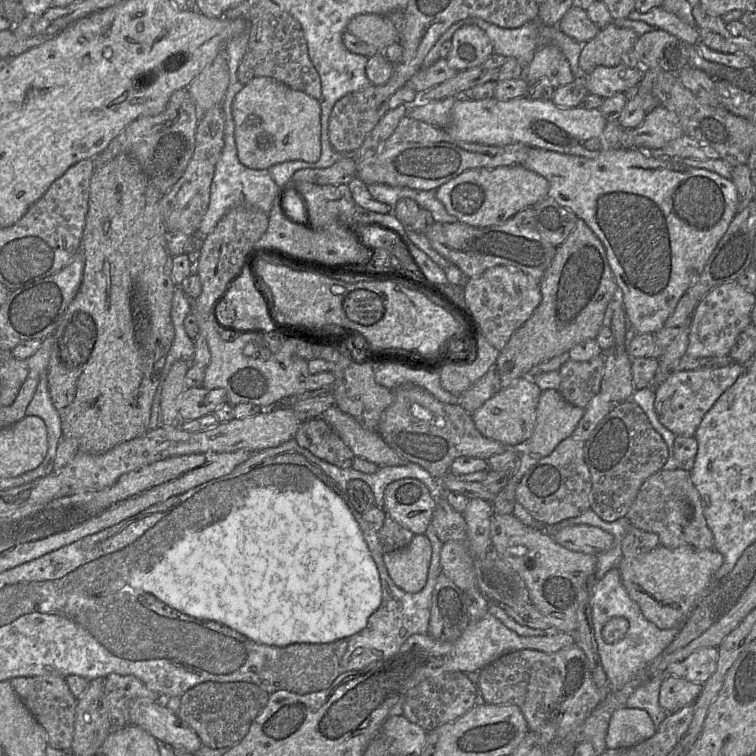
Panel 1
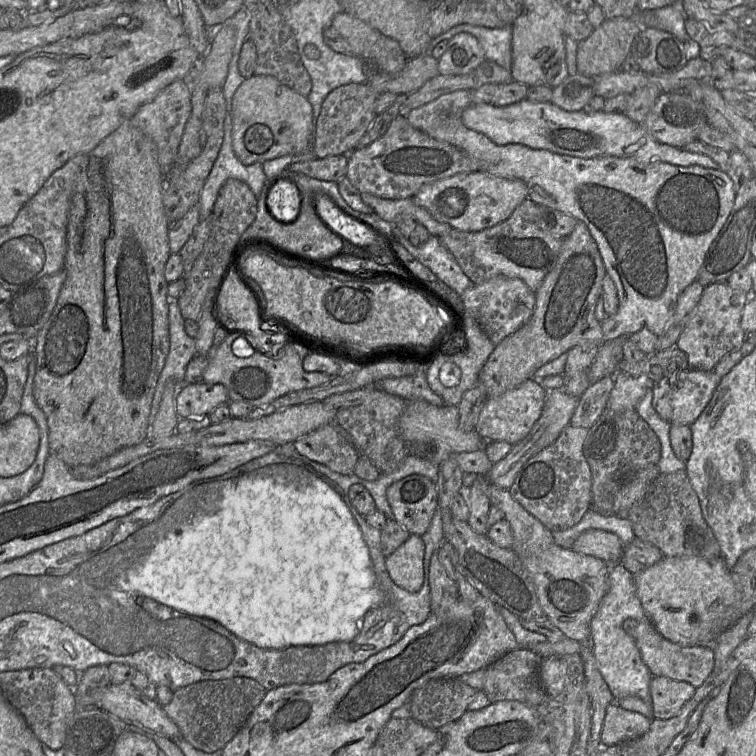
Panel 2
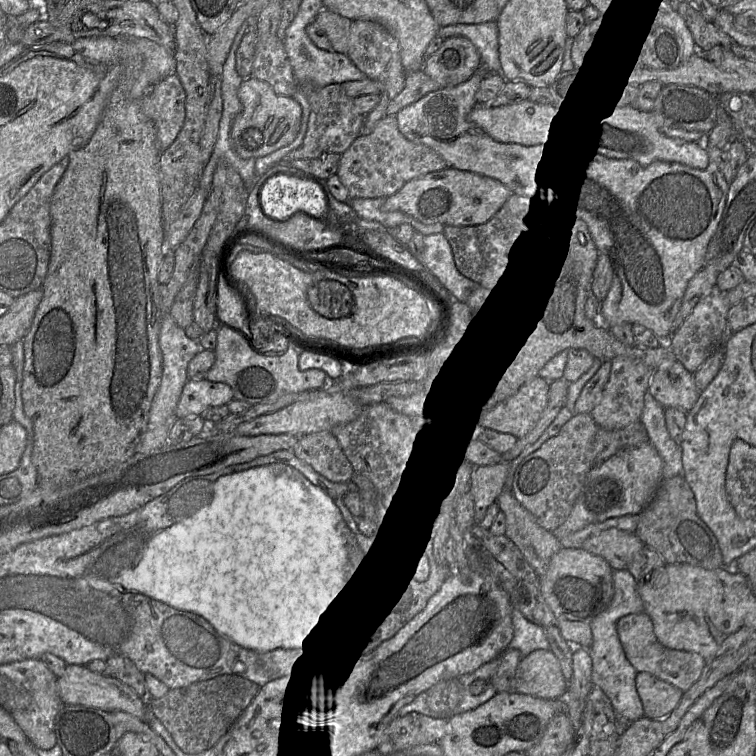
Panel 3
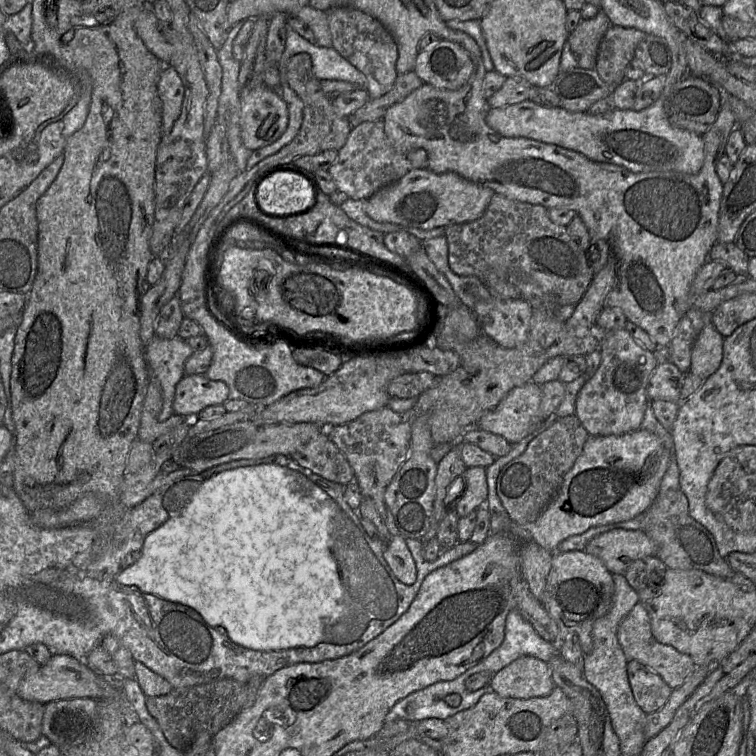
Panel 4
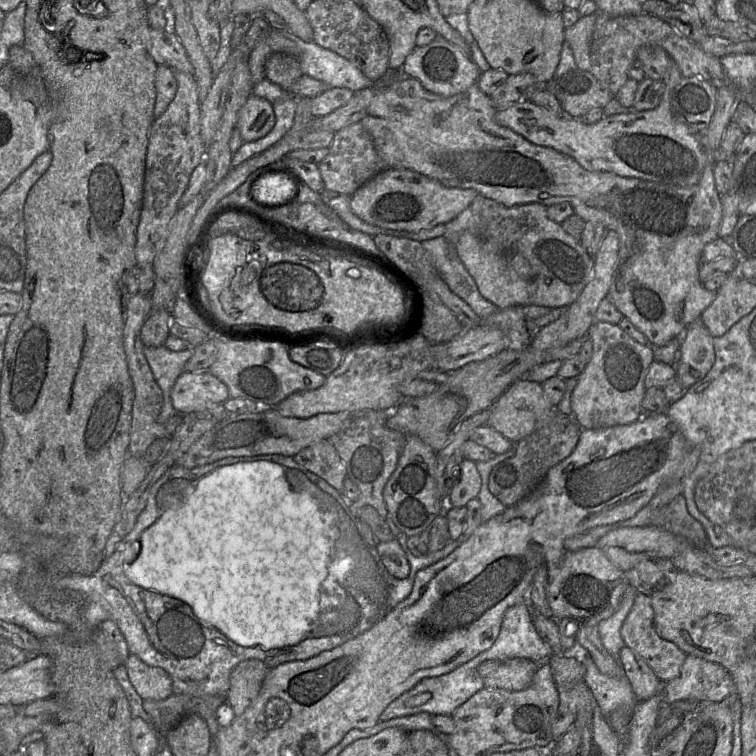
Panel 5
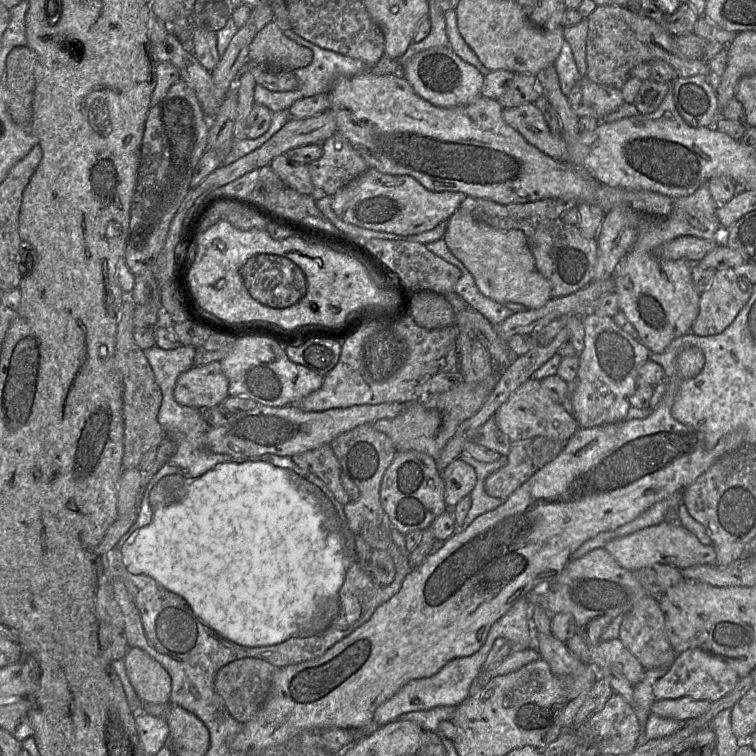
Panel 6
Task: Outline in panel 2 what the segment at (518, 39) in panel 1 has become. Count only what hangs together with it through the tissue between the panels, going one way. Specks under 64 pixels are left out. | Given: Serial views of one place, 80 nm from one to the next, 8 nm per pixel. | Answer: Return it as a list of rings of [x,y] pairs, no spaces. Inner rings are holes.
[[[467,23],[458,24],[437,37],[432,38],[426,49],[426,54],[423,55],[431,56],[433,48],[439,42],[449,40],[455,34],[461,32],[469,33],[477,38],[484,51],[485,60],[493,61],[510,70],[512,64],[511,26],[494,28],[481,25],[471,25]]]

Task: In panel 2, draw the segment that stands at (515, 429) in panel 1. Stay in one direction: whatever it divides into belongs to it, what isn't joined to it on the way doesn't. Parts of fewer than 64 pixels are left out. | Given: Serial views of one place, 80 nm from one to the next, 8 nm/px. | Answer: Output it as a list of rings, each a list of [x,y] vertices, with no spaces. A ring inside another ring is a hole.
[[[529,378],[519,386],[495,398],[488,398],[483,406],[474,430],[485,441],[505,441],[514,445],[524,439],[540,419],[547,396],[541,380]]]

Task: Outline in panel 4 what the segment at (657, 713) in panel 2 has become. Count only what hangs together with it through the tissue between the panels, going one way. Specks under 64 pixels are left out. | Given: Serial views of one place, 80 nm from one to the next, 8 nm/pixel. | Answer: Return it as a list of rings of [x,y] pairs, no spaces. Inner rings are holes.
[[[629,660],[627,674],[635,701],[646,715],[667,703],[673,689],[657,673],[636,660]]]

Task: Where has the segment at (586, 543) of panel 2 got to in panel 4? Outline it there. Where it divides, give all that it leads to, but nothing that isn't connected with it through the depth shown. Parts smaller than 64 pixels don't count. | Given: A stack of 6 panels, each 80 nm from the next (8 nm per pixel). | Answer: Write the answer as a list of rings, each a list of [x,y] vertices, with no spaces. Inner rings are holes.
[[[614,529],[593,538],[585,547],[589,554],[597,556],[612,574],[624,574],[638,559],[657,554],[656,544],[642,530]]]

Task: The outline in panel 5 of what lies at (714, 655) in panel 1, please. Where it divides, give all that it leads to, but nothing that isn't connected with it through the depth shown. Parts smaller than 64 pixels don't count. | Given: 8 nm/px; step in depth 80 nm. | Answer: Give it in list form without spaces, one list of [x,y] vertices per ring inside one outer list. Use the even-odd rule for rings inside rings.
[[[637,594],[633,606],[622,624],[621,637],[625,646],[637,653],[664,684],[680,675],[687,655],[672,642],[662,639],[657,634],[651,596]]]

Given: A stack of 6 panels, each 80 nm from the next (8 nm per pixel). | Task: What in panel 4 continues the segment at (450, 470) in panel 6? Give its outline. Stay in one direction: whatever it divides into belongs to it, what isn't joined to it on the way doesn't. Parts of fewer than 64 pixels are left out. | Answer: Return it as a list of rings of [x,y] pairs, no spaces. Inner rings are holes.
[[[483,467],[466,468],[463,474],[464,489],[456,499],[452,508],[460,517],[474,512],[480,505],[485,504],[488,495],[486,471]]]

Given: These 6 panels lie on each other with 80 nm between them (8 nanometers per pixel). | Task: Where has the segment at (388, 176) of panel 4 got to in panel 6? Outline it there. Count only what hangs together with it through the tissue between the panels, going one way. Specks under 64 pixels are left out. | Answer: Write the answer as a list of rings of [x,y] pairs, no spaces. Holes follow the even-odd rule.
[[[335,133],[321,143],[321,158],[308,165],[315,194],[334,195],[369,169],[352,144]]]

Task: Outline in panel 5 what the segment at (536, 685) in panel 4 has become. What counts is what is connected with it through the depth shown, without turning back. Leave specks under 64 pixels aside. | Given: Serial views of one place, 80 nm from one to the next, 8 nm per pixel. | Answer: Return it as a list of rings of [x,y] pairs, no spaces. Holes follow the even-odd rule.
[[[525,658],[501,661],[499,666],[484,678],[484,688],[524,690],[530,686],[537,668],[538,663]]]

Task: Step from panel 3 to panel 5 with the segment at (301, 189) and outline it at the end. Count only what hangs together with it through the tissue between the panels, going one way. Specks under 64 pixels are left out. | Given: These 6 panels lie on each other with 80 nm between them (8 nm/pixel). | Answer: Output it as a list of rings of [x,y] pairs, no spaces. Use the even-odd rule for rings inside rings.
[[[266,173],[253,183],[251,195],[255,202],[265,207],[277,207],[292,201],[302,181],[286,173]]]

